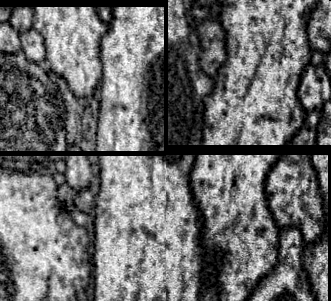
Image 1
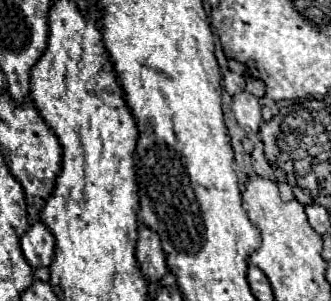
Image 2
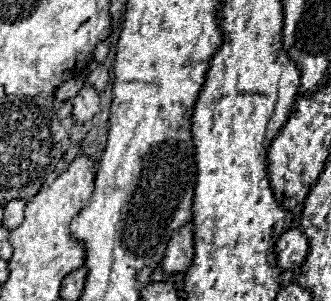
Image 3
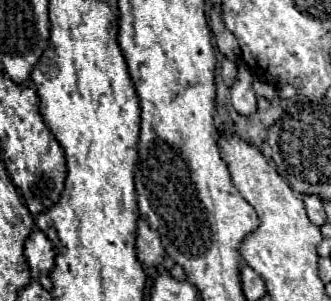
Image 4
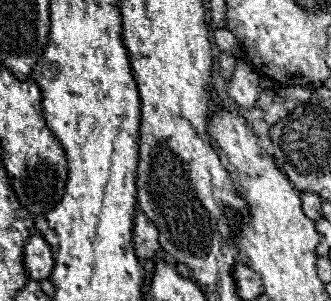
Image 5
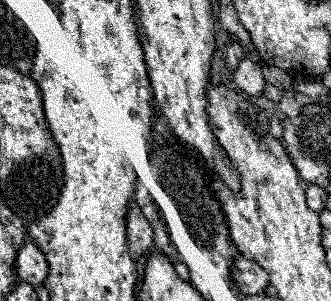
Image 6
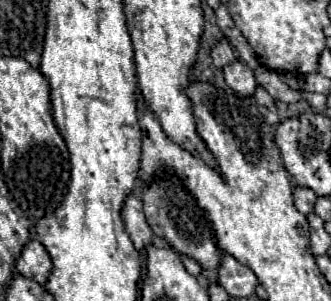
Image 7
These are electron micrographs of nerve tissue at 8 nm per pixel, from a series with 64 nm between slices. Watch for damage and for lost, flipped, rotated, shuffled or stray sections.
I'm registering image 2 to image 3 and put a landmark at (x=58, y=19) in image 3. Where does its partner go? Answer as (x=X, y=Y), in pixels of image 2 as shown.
(x=272, y=19)

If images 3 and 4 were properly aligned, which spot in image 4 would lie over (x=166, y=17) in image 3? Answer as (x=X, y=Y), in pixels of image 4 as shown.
(x=164, y=17)

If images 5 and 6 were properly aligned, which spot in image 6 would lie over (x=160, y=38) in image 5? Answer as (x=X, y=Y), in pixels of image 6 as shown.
(x=169, y=32)

